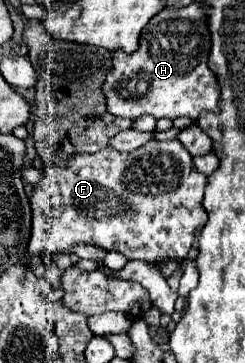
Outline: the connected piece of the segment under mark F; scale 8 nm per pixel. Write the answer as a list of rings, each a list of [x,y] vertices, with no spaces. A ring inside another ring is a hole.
[[[150,140],[134,152],[118,152],[108,146],[96,154],[74,154],[66,166],[46,164],[44,180],[34,186],[30,198],[32,236],[26,256],[64,252],[74,244],[96,244],[108,252],[120,252],[128,260],[144,260],[150,264],[160,264],[166,258],[184,260],[194,244],[196,230],[206,222],[206,214],[202,216],[204,186],[206,176],[196,172],[190,152],[178,140]]]

